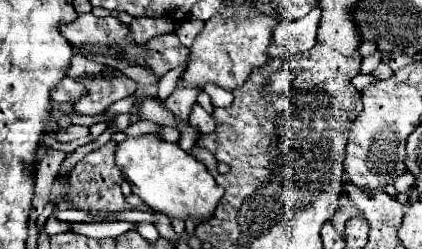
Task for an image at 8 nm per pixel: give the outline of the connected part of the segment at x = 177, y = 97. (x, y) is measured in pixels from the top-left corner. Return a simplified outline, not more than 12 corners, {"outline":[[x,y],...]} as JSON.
{"outline":[[182,87],[172,91],[166,107],[186,121],[198,87]]}

